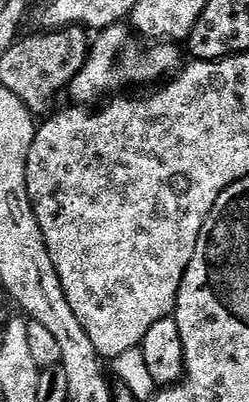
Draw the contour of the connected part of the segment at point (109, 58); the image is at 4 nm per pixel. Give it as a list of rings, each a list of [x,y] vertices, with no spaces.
[[[117,24],[108,26],[95,35],[94,41],[91,43],[91,49],[88,51],[85,66],[74,76],[66,89],[66,94],[72,97],[71,101],[73,103],[96,104],[107,99],[113,93],[111,90],[119,84],[120,78],[128,77],[132,82],[157,81],[156,83],[159,83],[161,80],[175,75],[181,69],[180,50],[176,47],[179,45],[176,44],[153,45],[156,46],[153,50],[148,50],[145,54],[138,55],[128,67],[120,66],[120,53],[123,52],[124,45],[128,42],[128,34],[130,35],[130,30],[127,25]]]

